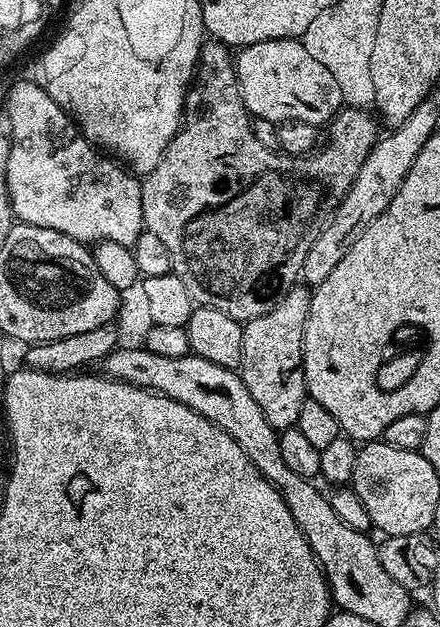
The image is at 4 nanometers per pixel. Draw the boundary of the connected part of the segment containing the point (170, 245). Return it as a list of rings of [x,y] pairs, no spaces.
[[[213,39],[207,40],[200,51],[198,66],[194,69],[190,87],[186,91],[186,104],[184,106],[182,123],[179,131],[168,143],[168,147],[164,151],[160,163],[156,163],[156,167],[152,172],[145,174],[145,176],[141,178],[145,232],[156,235],[156,239],[160,239],[160,243],[164,243],[164,247],[170,256],[170,267],[172,272],[182,280],[184,287],[188,287],[188,295],[194,302],[198,305],[216,307],[220,311],[232,315],[232,319],[236,319],[243,323],[256,319],[260,317],[260,311],[264,310],[262,309],[262,305],[256,303],[256,297],[252,297],[252,295],[246,293],[246,291],[236,291],[236,275],[238,275],[238,269],[256,269],[256,271],[264,271],[264,269],[258,269],[258,267],[260,267],[260,265],[262,265],[262,267],[268,267],[268,263],[276,263],[278,259],[282,259],[284,253],[288,253],[290,249],[298,247],[298,243],[302,243],[302,237],[304,237],[306,233],[319,232],[320,219],[318,221],[318,216],[321,215],[322,208],[324,208],[325,205],[327,205],[326,209],[330,211],[336,208],[338,202],[345,197],[345,193],[347,189],[351,187],[353,180],[356,179],[356,173],[360,171],[360,167],[363,166],[364,159],[368,158],[369,152],[372,151],[375,141],[379,139],[380,131],[378,131],[377,124],[379,125],[379,122],[376,120],[373,112],[367,111],[365,108],[343,107],[338,110],[338,114],[334,116],[334,120],[329,122],[328,130],[330,129],[330,138],[328,138],[327,141],[325,138],[324,144],[317,151],[303,153],[300,157],[291,157],[289,153],[283,153],[278,149],[264,147],[264,143],[260,143],[260,139],[256,139],[251,114],[247,113],[246,105],[242,101],[242,92],[238,86],[238,70],[231,50],[223,45],[221,41],[215,41]]]

